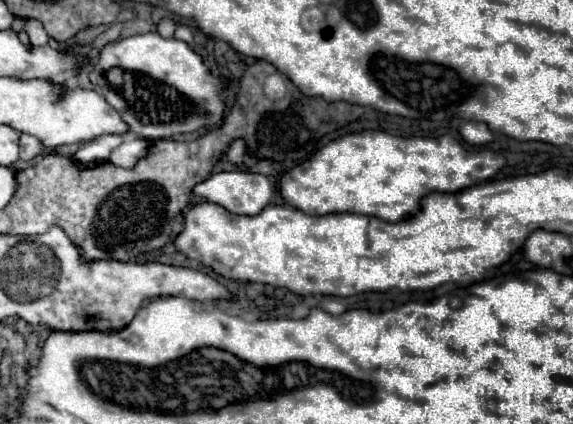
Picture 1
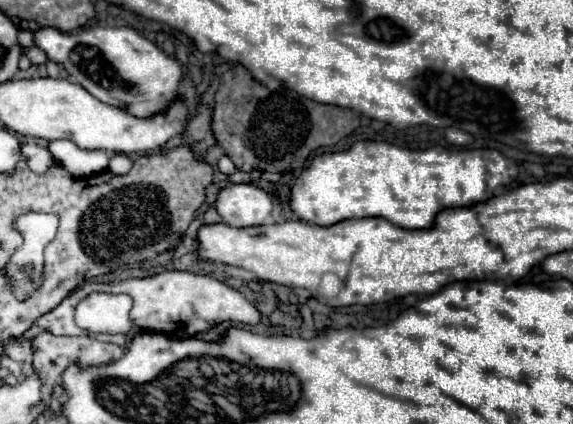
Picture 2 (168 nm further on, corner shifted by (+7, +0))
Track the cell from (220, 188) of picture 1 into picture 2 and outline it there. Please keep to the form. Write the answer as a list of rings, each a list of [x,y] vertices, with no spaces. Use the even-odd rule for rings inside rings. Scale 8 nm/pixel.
[[[227,184],[219,190],[215,208],[229,226],[265,224],[271,214],[271,196],[255,184]]]

